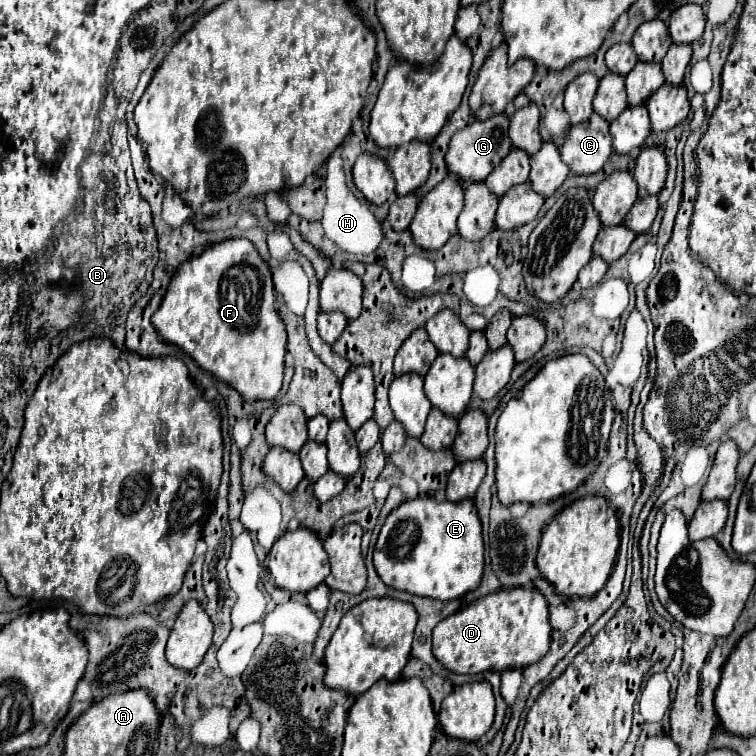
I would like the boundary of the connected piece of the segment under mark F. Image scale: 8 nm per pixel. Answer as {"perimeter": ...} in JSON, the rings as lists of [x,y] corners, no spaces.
{"perimeter":[[[226,239],[206,247],[198,257],[180,265],[176,281],[168,287],[160,309],[152,315],[152,325],[158,335],[186,351],[202,369],[210,371],[216,379],[232,385],[246,401],[274,399],[282,387],[284,355],[286,355],[286,329],[276,311],[276,291],[268,263],[258,255],[250,239]]]}

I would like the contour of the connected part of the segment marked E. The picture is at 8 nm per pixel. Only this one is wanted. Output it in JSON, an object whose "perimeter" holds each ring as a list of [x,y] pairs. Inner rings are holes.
{"perimeter":[[[418,497],[394,509],[378,535],[374,547],[374,567],[378,577],[400,591],[438,601],[460,599],[482,581],[484,543],[482,525],[472,501],[442,501]]]}

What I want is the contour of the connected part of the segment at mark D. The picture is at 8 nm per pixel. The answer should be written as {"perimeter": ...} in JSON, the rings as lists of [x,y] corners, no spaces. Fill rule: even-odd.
{"perimeter":[[[500,589],[442,619],[434,627],[432,651],[434,657],[454,673],[500,673],[506,669],[524,669],[540,661],[548,653],[550,635],[548,603],[538,589]]]}

